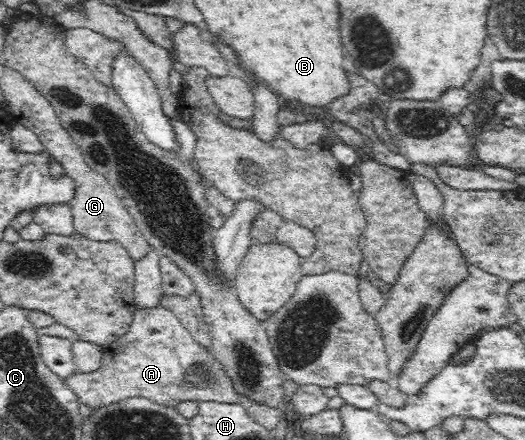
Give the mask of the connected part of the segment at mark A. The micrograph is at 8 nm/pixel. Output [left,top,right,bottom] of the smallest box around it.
[65,306,245,410]

